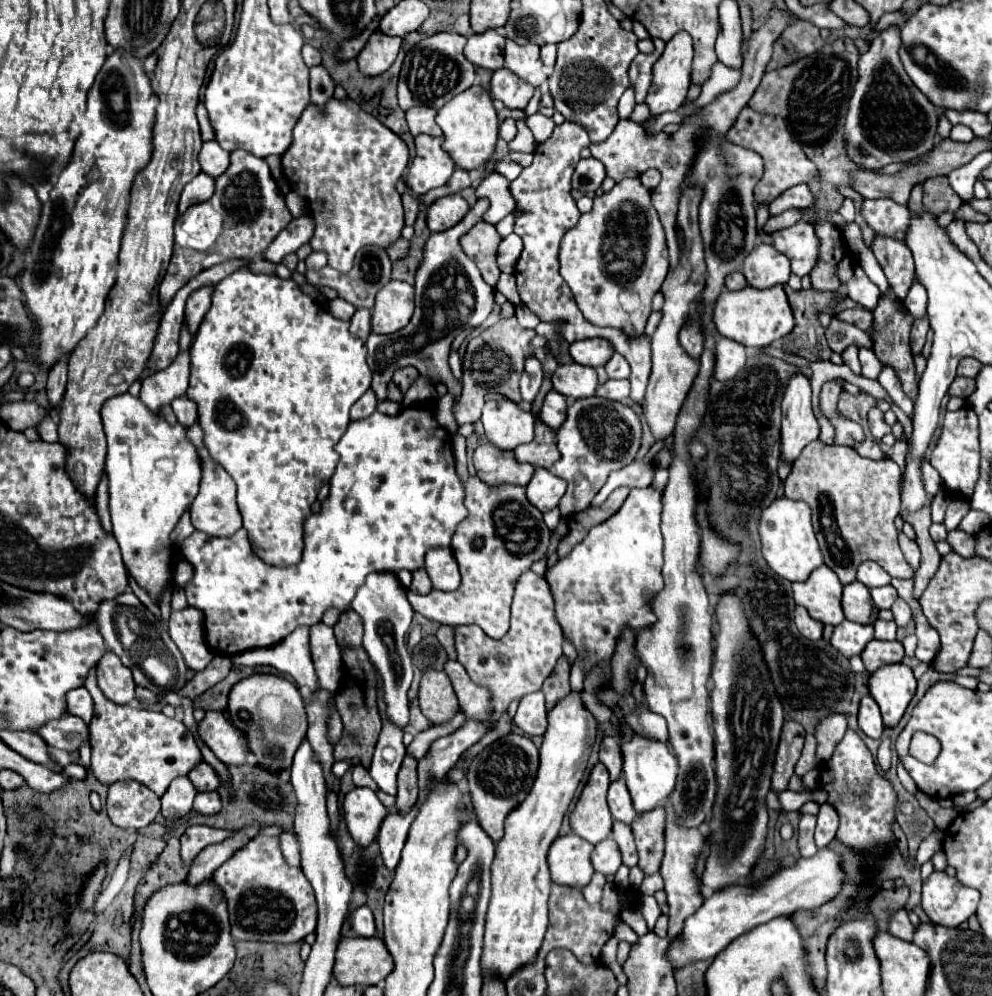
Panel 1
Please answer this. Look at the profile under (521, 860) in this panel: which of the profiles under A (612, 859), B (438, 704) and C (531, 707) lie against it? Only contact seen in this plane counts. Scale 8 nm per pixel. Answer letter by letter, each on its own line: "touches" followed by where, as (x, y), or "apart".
A: apart
B: apart
C: touches (547, 723)

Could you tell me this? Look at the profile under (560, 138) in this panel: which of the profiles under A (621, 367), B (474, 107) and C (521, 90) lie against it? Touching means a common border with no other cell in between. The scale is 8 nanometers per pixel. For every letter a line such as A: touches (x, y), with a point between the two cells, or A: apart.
A: touches (626, 361)
B: apart
C: apart

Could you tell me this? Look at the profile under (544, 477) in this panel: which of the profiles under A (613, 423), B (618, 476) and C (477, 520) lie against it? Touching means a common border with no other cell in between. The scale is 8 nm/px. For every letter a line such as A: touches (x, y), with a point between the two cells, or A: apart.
A: touches (562, 479)
B: apart
C: touches (530, 501)

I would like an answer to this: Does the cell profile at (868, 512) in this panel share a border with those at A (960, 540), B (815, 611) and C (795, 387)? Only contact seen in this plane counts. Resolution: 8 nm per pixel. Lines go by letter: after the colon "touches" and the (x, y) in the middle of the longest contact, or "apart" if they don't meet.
A: apart
B: touches (834, 573)
C: touches (804, 447)

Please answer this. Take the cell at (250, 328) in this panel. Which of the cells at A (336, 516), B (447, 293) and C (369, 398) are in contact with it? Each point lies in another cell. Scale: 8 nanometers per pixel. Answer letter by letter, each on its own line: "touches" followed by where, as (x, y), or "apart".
A: touches (301, 553)
B: touches (368, 364)
C: touches (356, 401)

